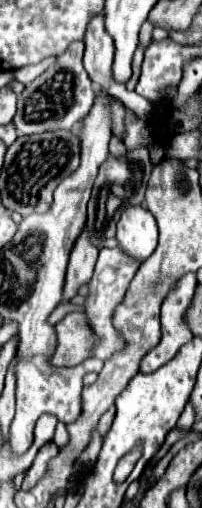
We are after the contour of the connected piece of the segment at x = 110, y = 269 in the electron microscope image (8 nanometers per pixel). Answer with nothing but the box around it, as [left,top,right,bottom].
[86,248,140,358]

